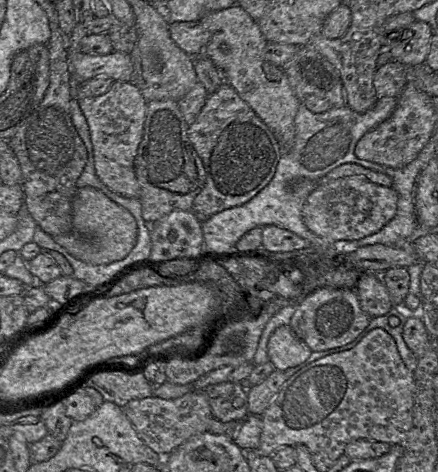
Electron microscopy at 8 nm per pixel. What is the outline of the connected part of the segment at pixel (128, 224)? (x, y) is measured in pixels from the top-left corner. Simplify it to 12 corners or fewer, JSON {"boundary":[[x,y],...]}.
{"boundary":[[78,189],[72,228],[54,241],[90,264],[125,258],[131,213],[100,190]]}

